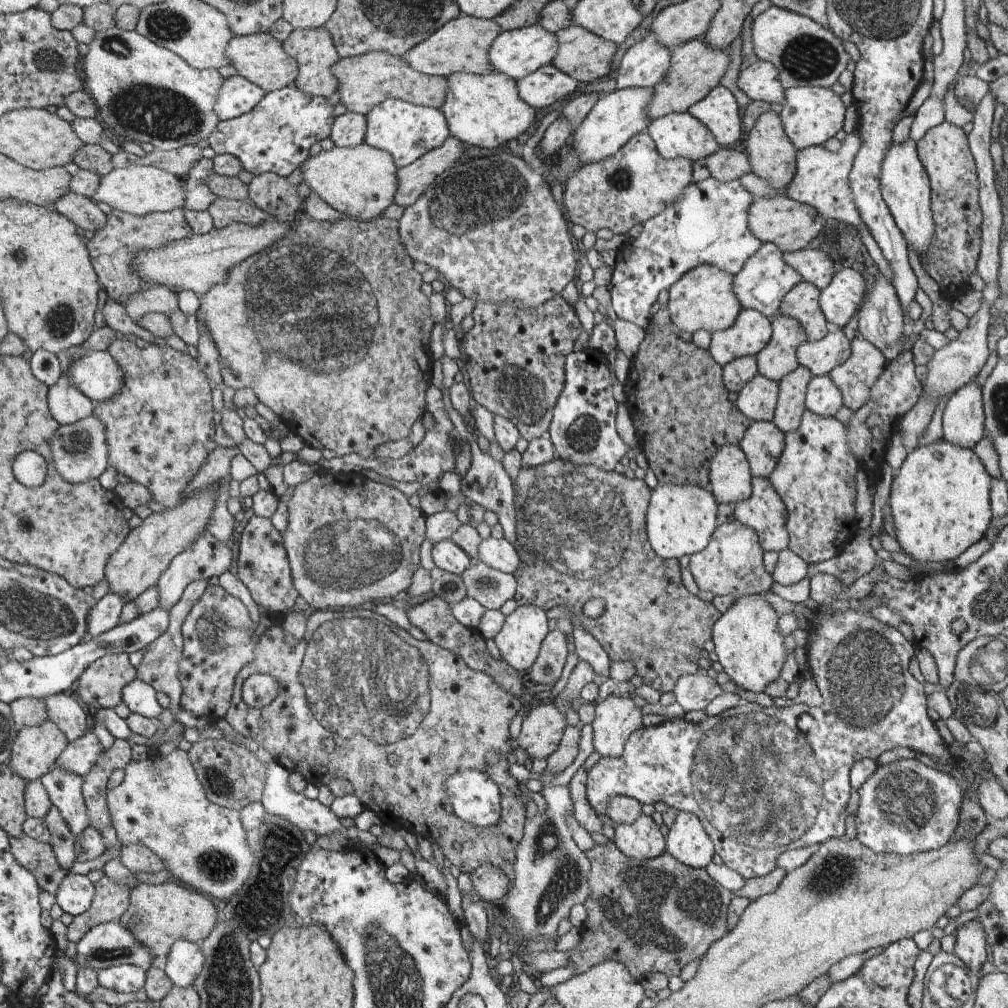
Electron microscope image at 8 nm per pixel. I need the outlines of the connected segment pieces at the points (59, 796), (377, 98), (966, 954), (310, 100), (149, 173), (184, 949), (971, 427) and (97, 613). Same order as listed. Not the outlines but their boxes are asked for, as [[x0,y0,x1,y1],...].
[[39,767,89,846],[331,51,447,115],[952,919,988,974],[205,84,335,177],[91,164,186,216],[163,939,204,987],[942,380,984,449],[81,591,125,642]]

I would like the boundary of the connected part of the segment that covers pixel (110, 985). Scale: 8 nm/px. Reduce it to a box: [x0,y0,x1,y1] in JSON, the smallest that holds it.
[96,965,146,992]

